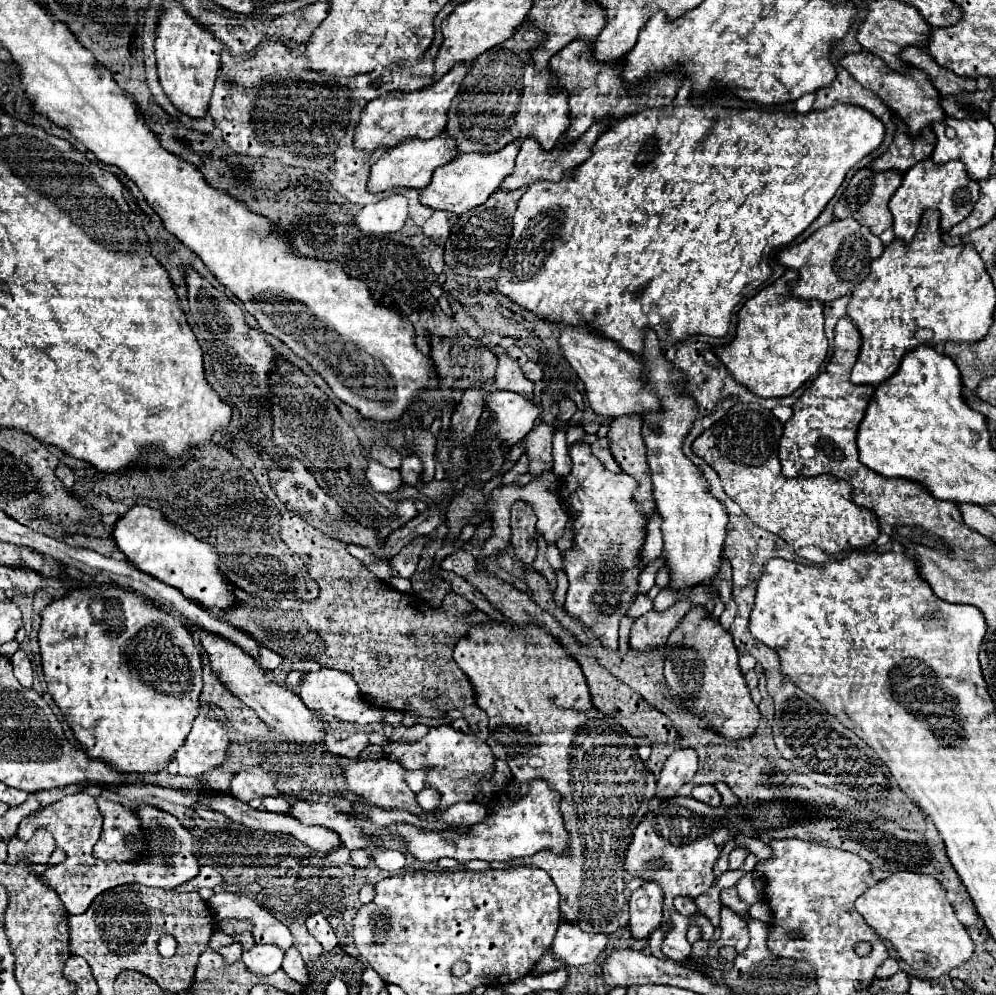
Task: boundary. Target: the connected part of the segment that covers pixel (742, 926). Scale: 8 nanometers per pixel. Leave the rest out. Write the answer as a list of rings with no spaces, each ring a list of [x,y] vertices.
[[[721,909],[721,945],[731,945],[739,953],[743,953],[749,945],[749,931],[747,923],[737,917],[737,913],[731,913],[731,909]]]

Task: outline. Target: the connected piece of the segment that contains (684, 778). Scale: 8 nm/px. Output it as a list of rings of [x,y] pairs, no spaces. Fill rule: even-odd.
[[[677,747],[665,761],[663,771],[657,781],[657,797],[667,799],[677,793],[677,789],[691,781],[697,773],[697,751],[691,747]]]

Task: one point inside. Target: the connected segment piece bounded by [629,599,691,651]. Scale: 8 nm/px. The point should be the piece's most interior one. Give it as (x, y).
(651, 630)

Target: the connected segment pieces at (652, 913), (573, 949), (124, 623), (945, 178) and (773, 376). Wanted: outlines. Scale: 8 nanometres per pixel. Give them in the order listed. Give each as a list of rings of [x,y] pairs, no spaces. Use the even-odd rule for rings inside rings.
[[[649,881],[631,893],[629,899],[629,931],[635,937],[649,937],[661,925],[663,891]]]
[[[561,921],[551,953],[557,953],[561,959],[565,959],[567,969],[571,969],[593,963],[599,951],[605,949],[605,945],[607,945],[607,935],[587,933],[581,931],[577,923],[571,925],[569,921]]]
[[[91,581],[87,587],[71,589],[71,591],[67,591],[67,595],[63,595],[59,599],[53,599],[41,611],[41,617],[43,619],[41,619],[41,629],[39,629],[39,645],[41,645],[43,673],[45,673],[47,689],[53,697],[53,701],[57,703],[57,707],[61,709],[65,721],[73,729],[75,739],[83,745],[83,749],[87,749],[87,753],[91,753],[91,757],[103,759],[103,761],[111,763],[113,767],[117,767],[123,773],[129,773],[129,771],[147,773],[147,771],[163,769],[165,763],[173,757],[175,749],[179,749],[179,745],[183,745],[187,733],[191,731],[193,719],[199,713],[199,693],[201,693],[201,685],[203,685],[199,645],[195,643],[195,639],[193,639],[191,631],[187,629],[187,625],[183,625],[181,617],[175,615],[169,609],[163,609],[157,601],[151,601],[143,595],[137,595],[131,589],[123,589],[115,581]]]
[[[929,159],[925,163],[919,163],[903,175],[901,187],[889,201],[889,211],[893,213],[893,233],[897,239],[909,243],[915,235],[917,223],[925,209],[939,209],[941,213],[939,229],[947,233],[953,225],[969,217],[977,199],[979,199],[979,183],[967,177],[967,171],[963,169],[961,161],[949,161],[947,165],[933,165],[933,161]]]
[[[785,271],[773,285],[761,289],[739,311],[735,339],[727,345],[711,347],[731,377],[753,395],[773,399],[787,397],[811,379],[827,355],[823,333],[823,303],[791,297],[787,281],[797,279],[795,271]]]

